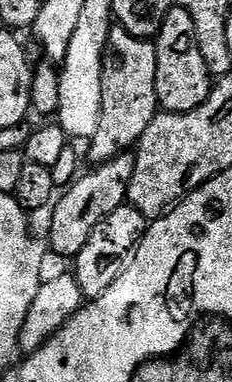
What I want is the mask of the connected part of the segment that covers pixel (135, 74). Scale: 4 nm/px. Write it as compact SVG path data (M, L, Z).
M117 28L112 31L111 41L107 47L107 53L105 55L105 70L103 72L103 104L101 105L101 115L99 116L99 132L95 132L95 136L88 143L89 146L89 158L90 163L100 164L107 162L112 158L119 156L120 154L132 151L136 147L137 143L141 141L141 137L147 128L151 124L151 120L159 113L159 107L157 104L157 47L152 41L136 38L131 36L126 30Z

